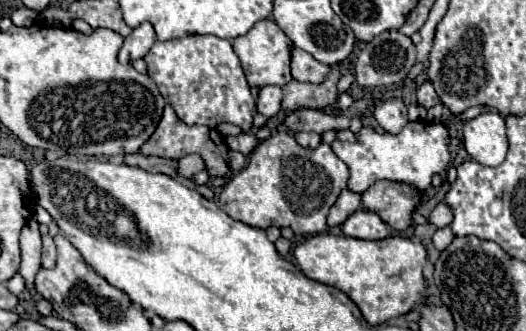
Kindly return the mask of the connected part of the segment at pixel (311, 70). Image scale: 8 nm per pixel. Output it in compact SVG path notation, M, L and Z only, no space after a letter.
M294 48L292 50L292 78L298 82L310 82L310 84L320 84L326 80L330 68L316 62L308 52Z

